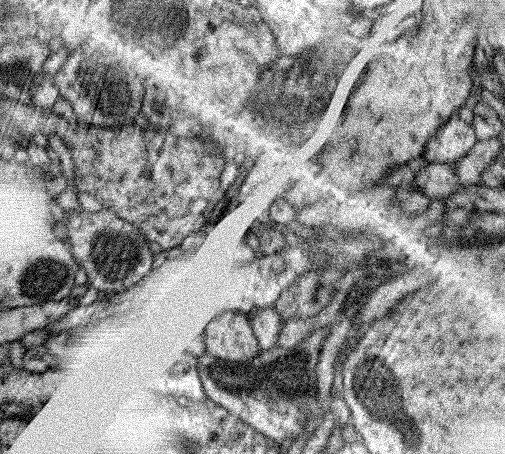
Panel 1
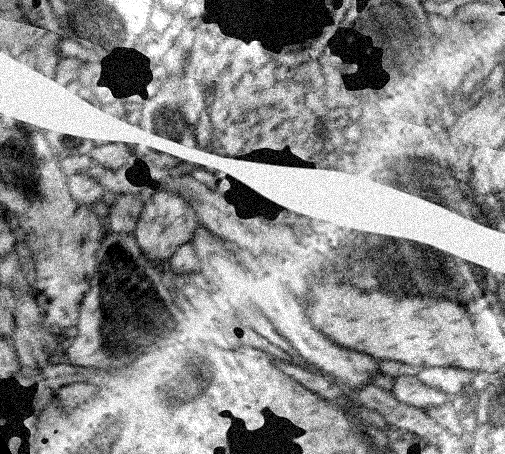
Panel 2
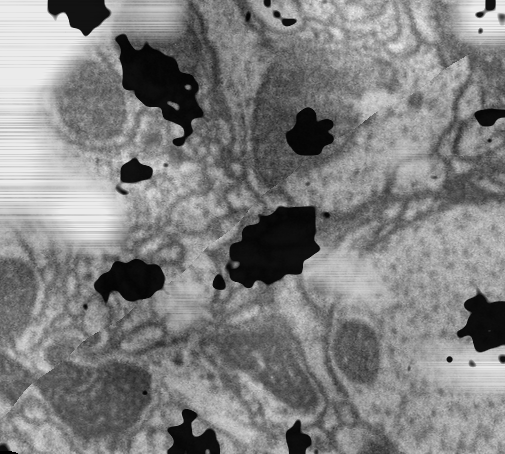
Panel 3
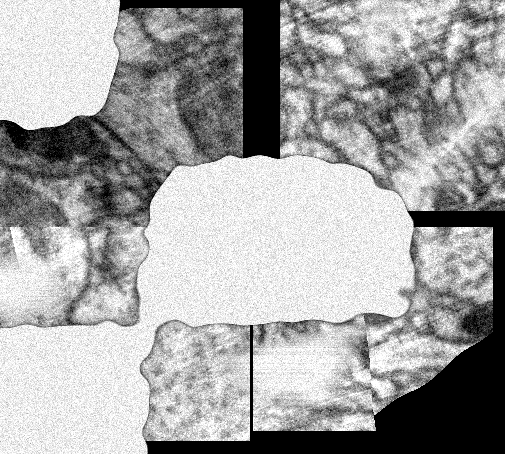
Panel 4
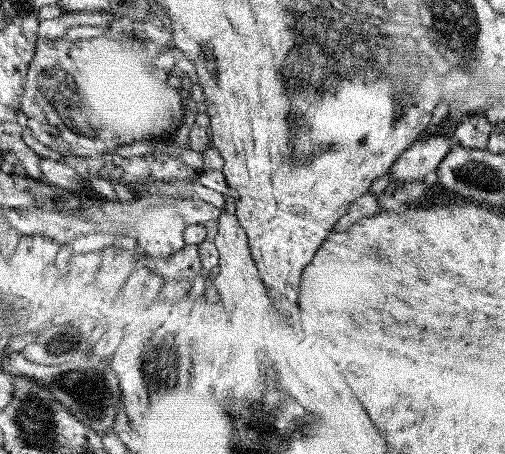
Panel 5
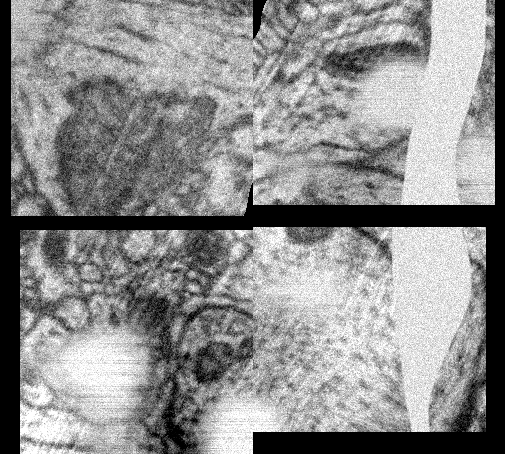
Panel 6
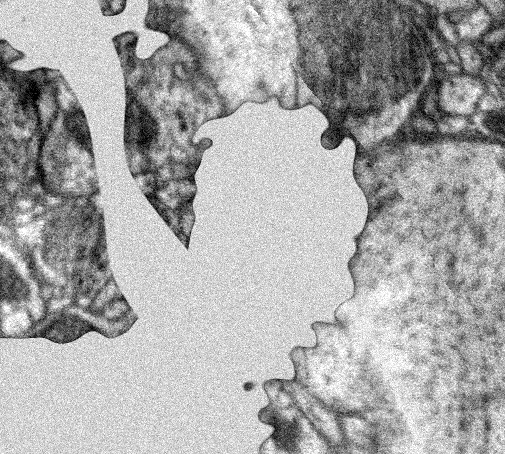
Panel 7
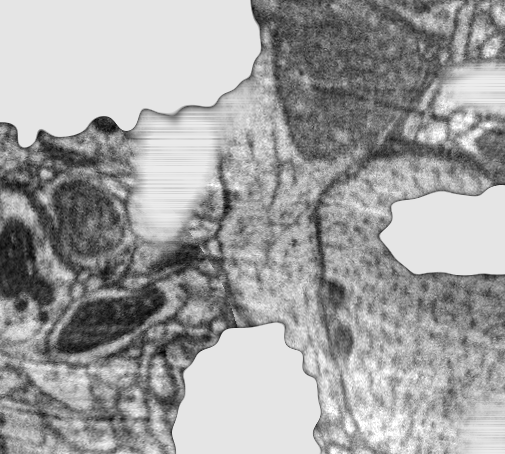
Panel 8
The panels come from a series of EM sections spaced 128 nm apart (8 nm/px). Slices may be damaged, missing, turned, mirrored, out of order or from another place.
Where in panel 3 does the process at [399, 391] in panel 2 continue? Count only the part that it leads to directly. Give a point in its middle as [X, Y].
[490, 132]

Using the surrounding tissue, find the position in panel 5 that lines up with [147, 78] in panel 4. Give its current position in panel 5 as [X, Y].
[269, 13]

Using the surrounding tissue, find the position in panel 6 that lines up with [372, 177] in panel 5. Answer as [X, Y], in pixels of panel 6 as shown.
[28, 161]

